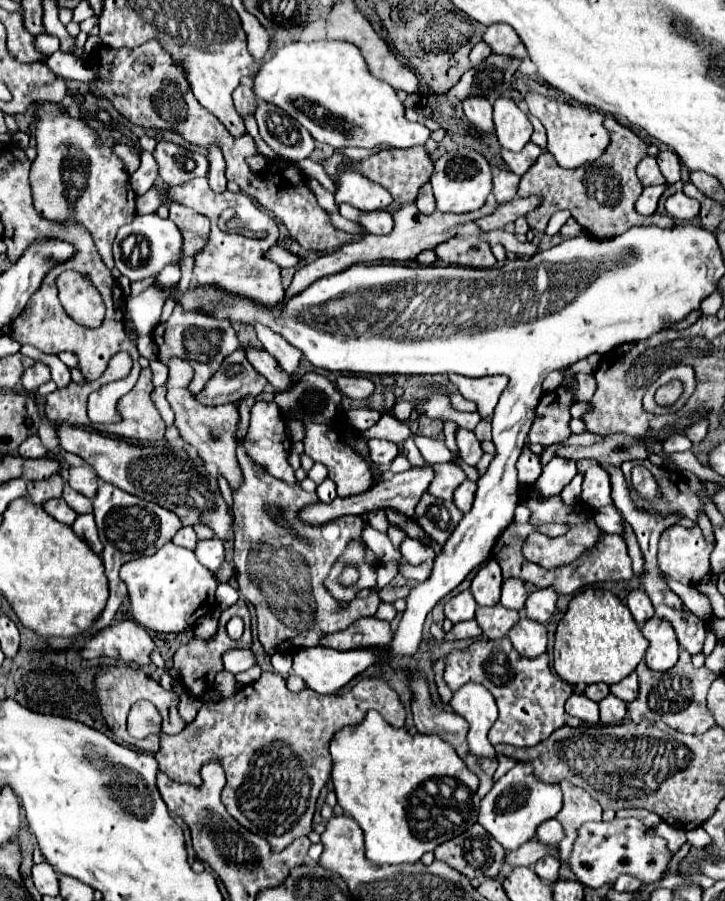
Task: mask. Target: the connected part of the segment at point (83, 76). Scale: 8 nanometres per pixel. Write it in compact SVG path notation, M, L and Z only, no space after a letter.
M57 51L45 63L60 78L71 81L87 82L98 79L84 60L68 53Z

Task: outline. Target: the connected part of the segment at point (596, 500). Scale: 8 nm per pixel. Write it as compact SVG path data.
M596 465L590 467L584 473L584 483L582 483L582 501L590 507L604 507L612 505L612 487L610 487L610 477L608 473Z

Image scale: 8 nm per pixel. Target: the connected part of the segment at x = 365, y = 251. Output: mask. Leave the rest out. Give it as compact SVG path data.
M414 203L400 207L394 213L394 229L388 235L364 235L360 241L352 241L342 245L340 249L326 253L322 257L318 257L316 261L304 265L302 269L296 271L290 287L286 289L286 299L302 293L306 287L310 287L310 283L314 283L316 279L322 279L326 275L334 275L340 271L346 271L348 267L356 265L356 263L370 263L370 261L414 261L416 255L424 249L432 249L438 243L450 239L450 235L456 235L456 231L466 223L466 215L454 215L454 213L432 213L432 215L424 215L420 213Z

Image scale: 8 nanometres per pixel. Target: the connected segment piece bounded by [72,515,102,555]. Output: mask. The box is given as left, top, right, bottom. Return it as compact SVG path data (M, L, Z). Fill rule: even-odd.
M78 515L78 519L74 521L72 525L72 531L90 545L90 549L94 553L102 553L102 543L98 539L98 529L96 529L96 523L94 523L94 515Z

